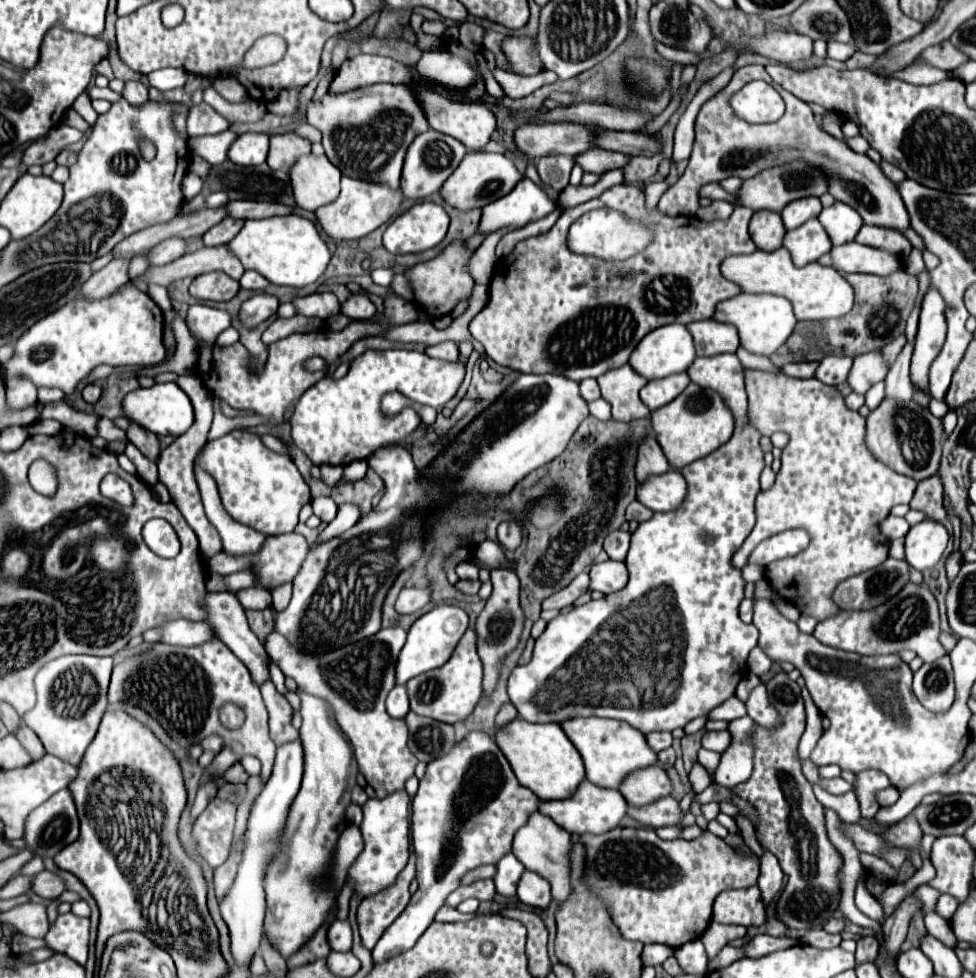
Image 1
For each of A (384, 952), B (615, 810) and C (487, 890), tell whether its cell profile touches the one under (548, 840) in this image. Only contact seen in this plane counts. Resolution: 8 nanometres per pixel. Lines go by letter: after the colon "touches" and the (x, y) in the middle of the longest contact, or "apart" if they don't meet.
A: touches (519, 828)
B: touches (555, 822)
C: apart

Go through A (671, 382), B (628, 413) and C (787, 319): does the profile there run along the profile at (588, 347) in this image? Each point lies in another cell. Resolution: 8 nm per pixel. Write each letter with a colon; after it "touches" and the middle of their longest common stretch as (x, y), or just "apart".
A: apart
B: touches (612, 369)
C: touches (722, 301)

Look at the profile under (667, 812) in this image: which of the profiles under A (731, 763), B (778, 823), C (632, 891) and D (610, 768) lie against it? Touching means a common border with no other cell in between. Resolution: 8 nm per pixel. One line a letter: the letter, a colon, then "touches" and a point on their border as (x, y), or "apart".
A: apart
B: apart
C: touches (647, 826)
D: apart

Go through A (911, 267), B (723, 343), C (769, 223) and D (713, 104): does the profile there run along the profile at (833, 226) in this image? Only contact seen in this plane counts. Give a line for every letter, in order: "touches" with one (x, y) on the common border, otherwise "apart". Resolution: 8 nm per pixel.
A: apart
B: apart
C: apart
D: touches (853, 209)

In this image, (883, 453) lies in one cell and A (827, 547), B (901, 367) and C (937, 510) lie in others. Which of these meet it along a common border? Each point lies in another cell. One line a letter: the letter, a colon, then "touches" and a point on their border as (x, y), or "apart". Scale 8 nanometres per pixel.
A: touches (879, 460)
B: touches (898, 398)
C: touches (927, 477)

